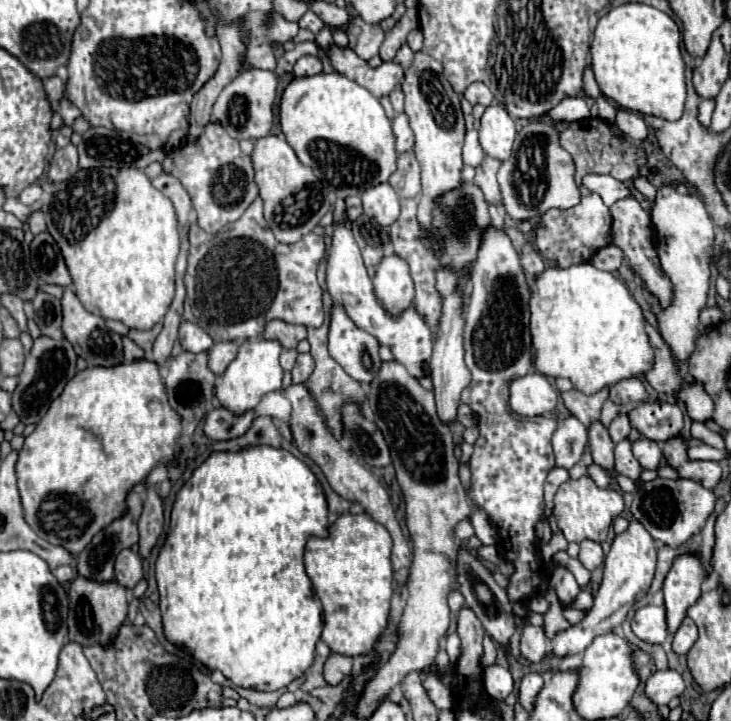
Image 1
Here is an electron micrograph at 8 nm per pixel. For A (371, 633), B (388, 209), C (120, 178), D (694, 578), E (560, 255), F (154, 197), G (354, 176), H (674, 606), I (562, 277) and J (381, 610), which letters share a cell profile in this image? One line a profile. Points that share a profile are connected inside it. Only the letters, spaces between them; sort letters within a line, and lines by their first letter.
A J
B
C F
D H
E
G
I

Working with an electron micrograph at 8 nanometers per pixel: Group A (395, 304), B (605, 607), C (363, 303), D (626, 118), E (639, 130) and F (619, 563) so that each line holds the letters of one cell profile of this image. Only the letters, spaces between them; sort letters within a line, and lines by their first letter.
A
B F
C
D E

